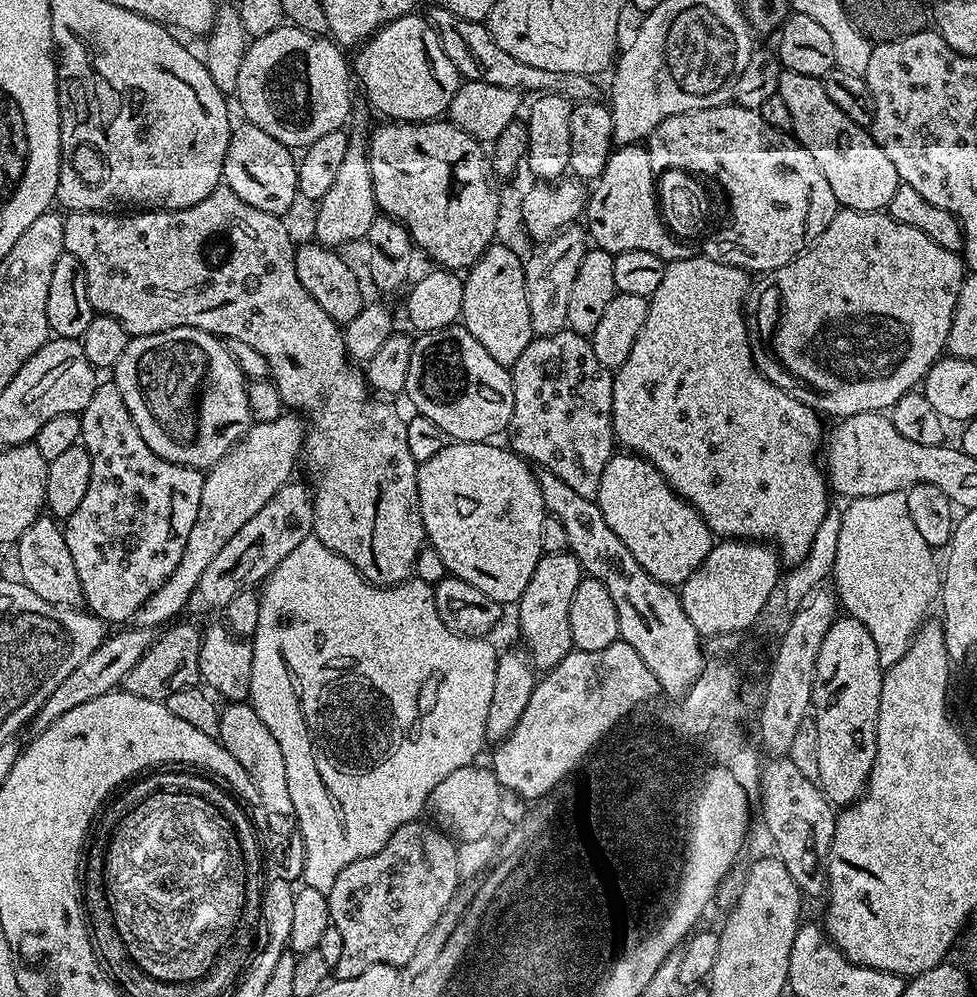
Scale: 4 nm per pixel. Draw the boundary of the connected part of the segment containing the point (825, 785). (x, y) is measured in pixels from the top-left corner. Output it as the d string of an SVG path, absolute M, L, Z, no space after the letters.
M840 614L826 630L816 655L816 669L812 672L812 706L818 728L818 783L821 792L836 806L855 804L864 795L868 775L874 766L876 753L876 723L878 702L882 694L885 669L878 658L878 646L870 638L870 630L854 617Z

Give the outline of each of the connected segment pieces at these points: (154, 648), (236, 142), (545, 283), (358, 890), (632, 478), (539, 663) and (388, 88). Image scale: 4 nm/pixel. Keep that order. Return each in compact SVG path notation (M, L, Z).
M173 623L165 627L156 637L156 641L138 658L134 670L126 674L122 685L123 691L138 698L164 701L174 690L186 690L197 687L200 680L200 638L201 629L192 624Z
M247 122L241 125L241 128L239 125L232 130L224 159L223 183L234 190L234 194L238 194L246 206L254 206L254 210L266 210L266 214L283 217L284 212L290 211L292 203L298 200L297 157L293 149L278 142L278 138L270 138L270 134L266 134L266 130L258 125Z
M579 223L569 224L550 239L543 241L532 257L524 260L526 302L530 306L530 322L536 336L549 336L565 331L570 310L570 290L578 278L578 266L590 247L589 237Z
M413 822L403 824L386 842L382 850L358 862L350 862L336 875L334 886L326 893L328 898L328 919L342 934L342 954L334 965L336 980L358 978L362 970L370 966L394 964L403 966L410 962L414 950L430 934L446 910L447 904L454 898L462 883L462 856L456 853L457 841L441 832L431 823Z
M614 454L610 462L606 462L606 470L602 470L602 482L598 503L602 510L602 518L606 518L606 526L626 542L626 550L638 558L638 566L646 570L658 582L679 586L685 584L702 566L706 554L710 554L714 543L712 531L706 526L706 522L699 514L688 505L688 501L682 499L674 489L668 485L666 478L642 456L635 454Z
M549 552L540 557L534 566L534 578L526 585L526 590L518 602L520 608L520 636L533 668L547 670L558 666L574 645L570 634L570 602L574 590L578 590L582 579L580 563L571 552Z
M420 14L400 16L382 26L370 39L359 45L356 54L354 76L355 79L356 76L360 79L360 84L364 87L364 96L369 100L367 103L373 109L376 107L384 118L392 122L423 122L443 117L462 83L459 70L454 66L454 62L450 62L450 58L446 58L446 50L442 50L438 34Z

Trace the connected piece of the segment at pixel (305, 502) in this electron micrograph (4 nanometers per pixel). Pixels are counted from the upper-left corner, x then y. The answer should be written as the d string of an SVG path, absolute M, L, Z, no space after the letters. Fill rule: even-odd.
M289 482L283 484L277 492L218 550L218 555L210 561L210 566L202 573L202 578L196 586L196 592L190 594L187 611L200 616L203 612L223 610L234 598L234 594L255 589L257 585L268 579L269 574L276 569L278 562L298 546L308 536L313 535L312 530L312 497L309 485Z

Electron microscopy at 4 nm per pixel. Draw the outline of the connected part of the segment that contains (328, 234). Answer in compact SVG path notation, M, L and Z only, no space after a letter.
M353 107L350 113L351 128L348 132L348 149L344 161L334 178L334 186L330 186L330 190L326 190L326 194L318 202L317 208L320 209L316 212L315 239L325 248L333 250L339 249L341 247L339 244L348 244L351 240L363 241L364 235L370 230L370 222L374 222L374 218L378 215L368 161L369 133L366 129L369 127L369 109L364 108Z

